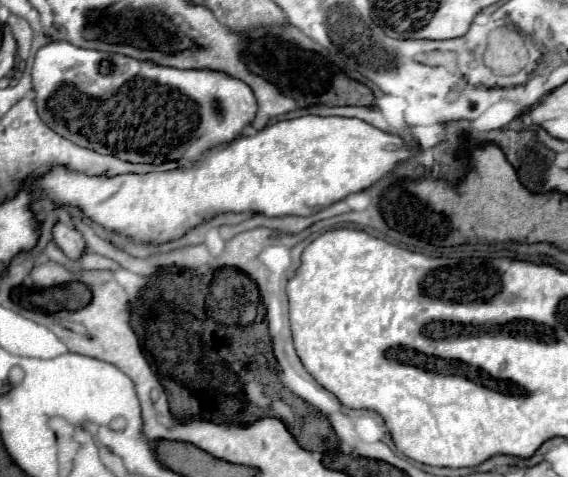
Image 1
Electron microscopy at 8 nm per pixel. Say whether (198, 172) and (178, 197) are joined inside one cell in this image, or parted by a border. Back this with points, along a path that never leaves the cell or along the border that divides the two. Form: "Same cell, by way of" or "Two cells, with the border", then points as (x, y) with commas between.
Same cell, by way of (190, 176)

